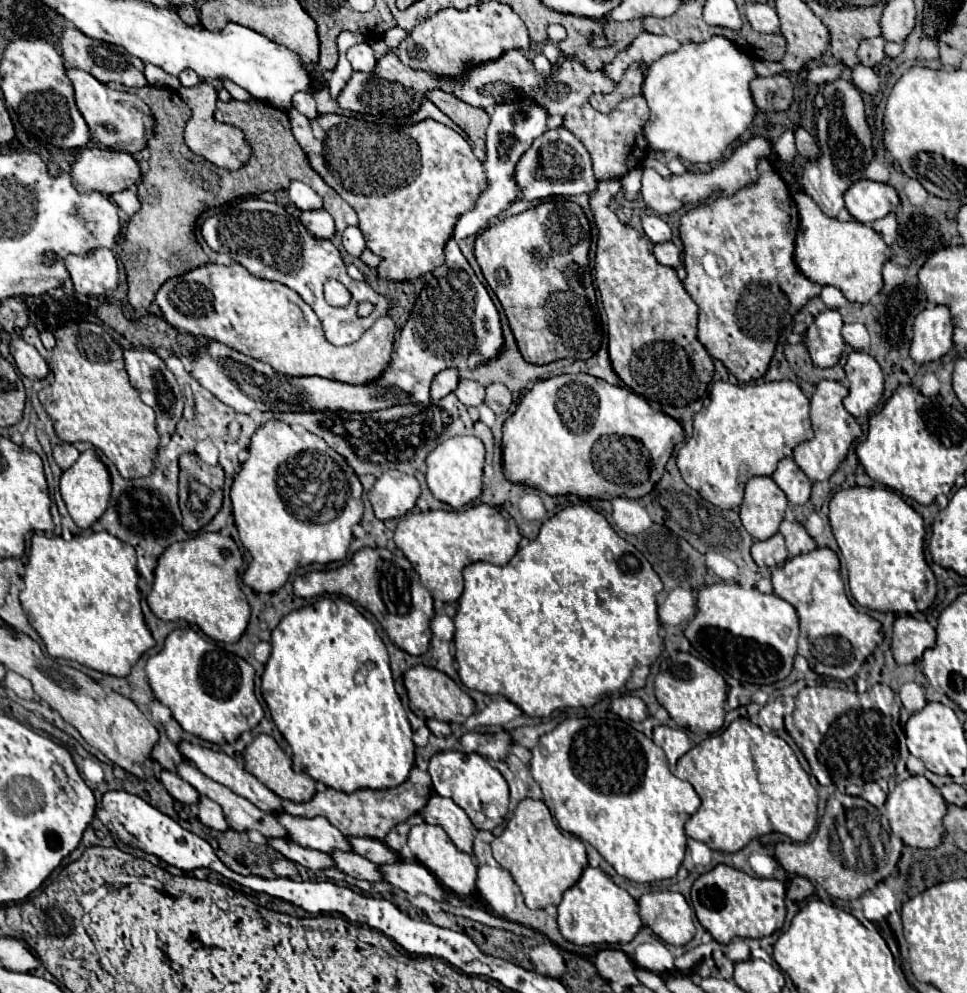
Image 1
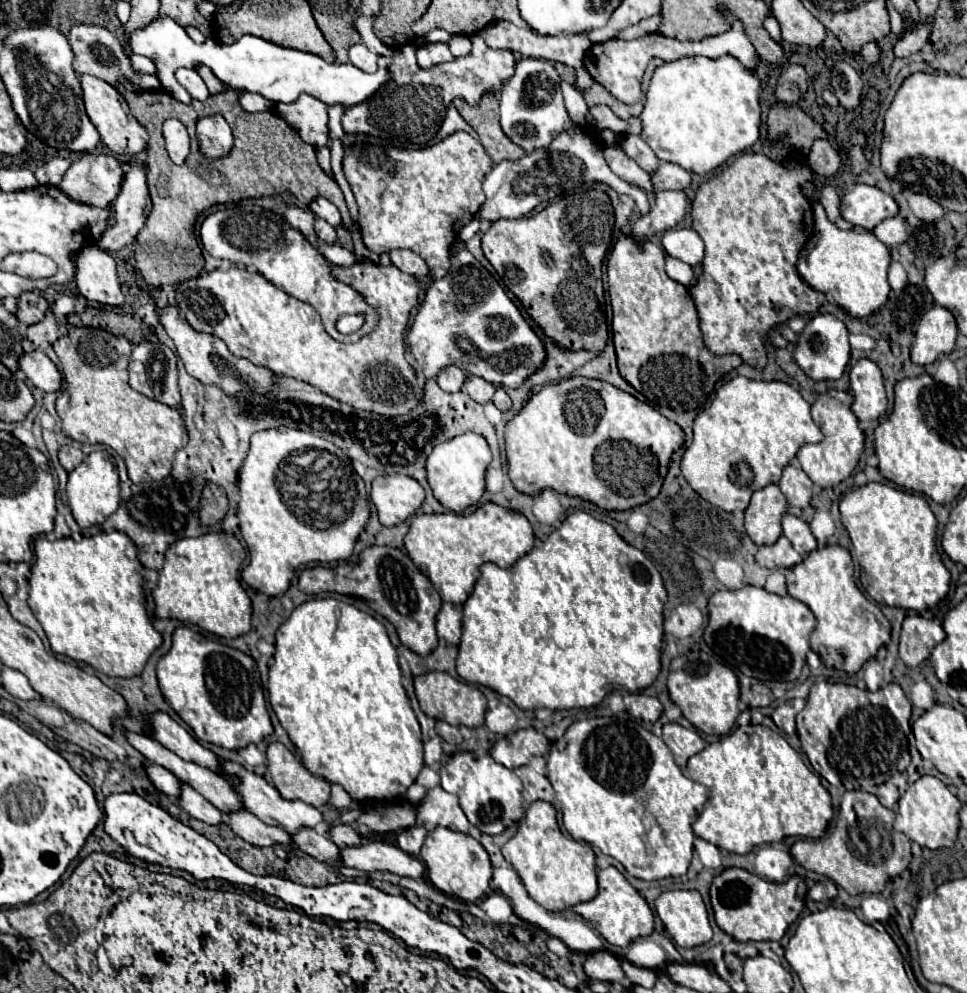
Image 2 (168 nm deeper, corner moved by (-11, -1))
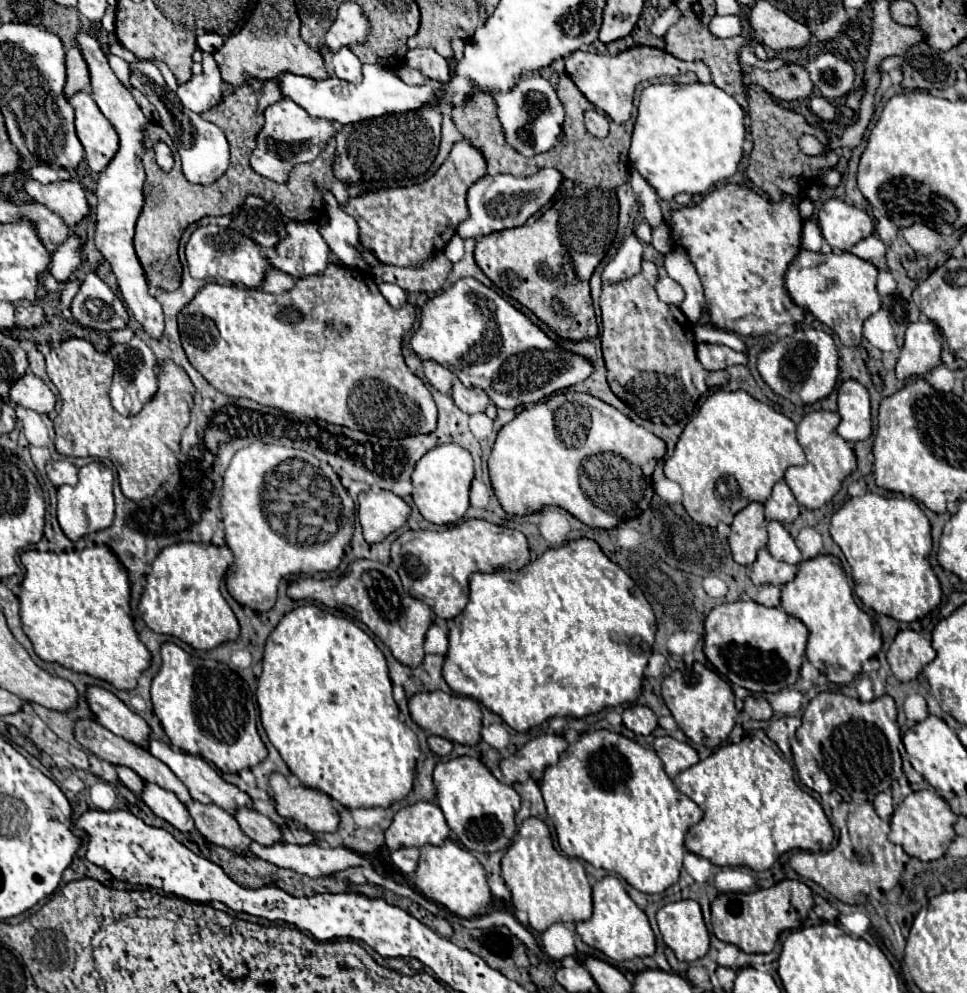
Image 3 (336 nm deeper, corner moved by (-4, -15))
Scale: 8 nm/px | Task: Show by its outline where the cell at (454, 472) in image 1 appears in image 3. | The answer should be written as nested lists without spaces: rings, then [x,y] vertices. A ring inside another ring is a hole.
[[[441,444],[433,448],[415,464],[411,482],[413,482],[413,502],[419,508],[421,516],[437,526],[459,522],[469,508],[469,488],[473,480],[473,458],[471,454],[457,444]]]

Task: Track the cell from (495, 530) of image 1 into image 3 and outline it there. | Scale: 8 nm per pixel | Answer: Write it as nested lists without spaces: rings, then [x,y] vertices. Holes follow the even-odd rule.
[[[465,520],[457,526],[449,526],[445,530],[405,530],[391,544],[391,562],[397,566],[397,572],[407,588],[409,596],[423,600],[439,618],[451,620],[455,618],[467,604],[469,598],[469,576],[473,572],[495,572],[495,570],[519,570],[529,562],[529,546],[527,538],[519,530],[503,528],[491,524],[487,520]]]

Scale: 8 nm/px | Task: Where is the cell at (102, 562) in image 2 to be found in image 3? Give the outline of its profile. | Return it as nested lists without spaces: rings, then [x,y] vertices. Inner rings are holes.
[[[91,546],[91,548],[85,548],[85,550],[75,550],[75,552],[63,552],[63,554],[55,554],[55,552],[39,552],[39,550],[25,550],[21,556],[19,556],[21,564],[25,566],[25,578],[21,582],[21,594],[19,594],[19,602],[21,602],[21,624],[23,624],[23,632],[27,634],[27,638],[31,640],[33,648],[35,648],[35,654],[45,660],[45,662],[57,662],[69,670],[75,670],[75,672],[83,672],[83,674],[89,674],[93,678],[99,678],[99,680],[105,680],[109,684],[113,684],[115,688],[119,690],[133,690],[137,686],[137,680],[141,676],[143,670],[149,668],[151,664],[151,654],[149,650],[145,648],[145,644],[139,640],[137,632],[133,625],[133,618],[131,616],[130,608],[130,582],[129,576],[127,576],[127,570],[125,566],[117,560],[117,556],[107,548],[107,546]]]

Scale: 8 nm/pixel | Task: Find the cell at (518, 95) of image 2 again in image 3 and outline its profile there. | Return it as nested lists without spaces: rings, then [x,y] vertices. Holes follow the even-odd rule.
[[[521,76],[513,90],[491,94],[499,108],[499,120],[503,124],[507,142],[523,156],[535,156],[557,146],[563,138],[565,110],[555,94],[555,88],[543,76]]]

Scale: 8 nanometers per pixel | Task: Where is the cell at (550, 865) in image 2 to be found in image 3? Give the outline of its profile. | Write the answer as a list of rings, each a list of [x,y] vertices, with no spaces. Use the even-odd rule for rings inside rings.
[[[523,820],[501,858],[501,870],[501,876],[513,894],[515,910],[527,912],[529,926],[535,932],[545,932],[557,922],[583,922],[591,918],[593,900],[585,868],[577,858],[567,858],[553,848],[549,828],[541,820]]]

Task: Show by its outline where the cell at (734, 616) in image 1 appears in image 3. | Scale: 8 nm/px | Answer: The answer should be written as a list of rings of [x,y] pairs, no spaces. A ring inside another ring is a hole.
[[[737,600],[731,604],[721,604],[711,610],[705,618],[705,656],[715,666],[715,670],[725,676],[731,684],[747,688],[751,692],[779,692],[795,684],[799,676],[799,668],[805,656],[805,644],[809,638],[807,626],[787,614],[781,608],[767,608],[753,600]]]

